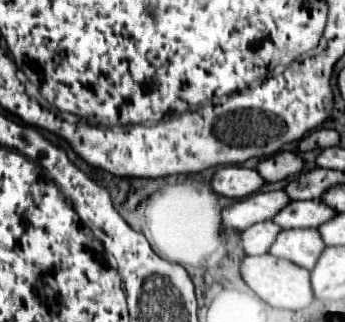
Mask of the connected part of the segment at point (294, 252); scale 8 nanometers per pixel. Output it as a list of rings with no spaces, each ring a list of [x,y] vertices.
[[[316,229],[280,231],[272,247],[268,249],[270,255],[278,259],[288,259],[290,263],[296,263],[298,267],[304,269],[312,269],[322,251],[324,251],[324,243]]]

